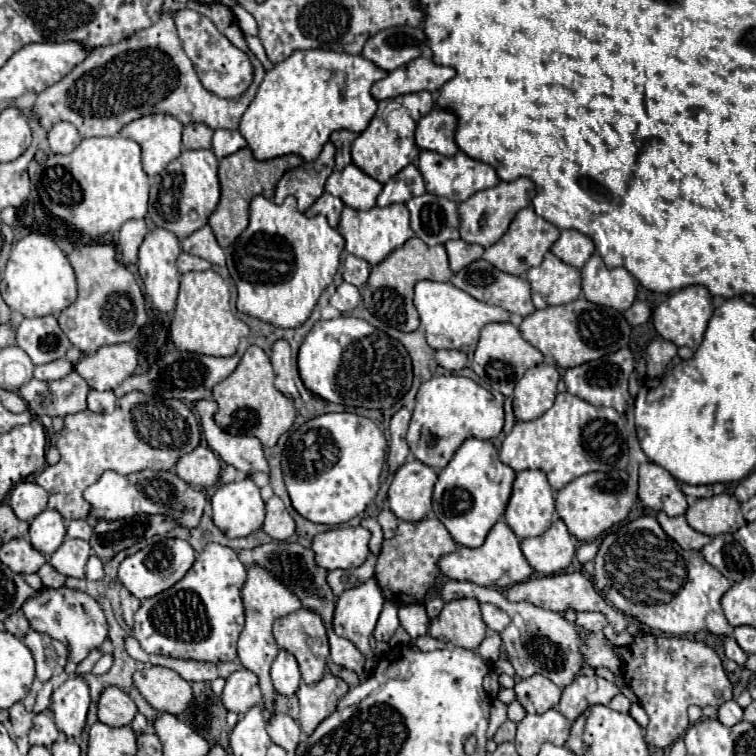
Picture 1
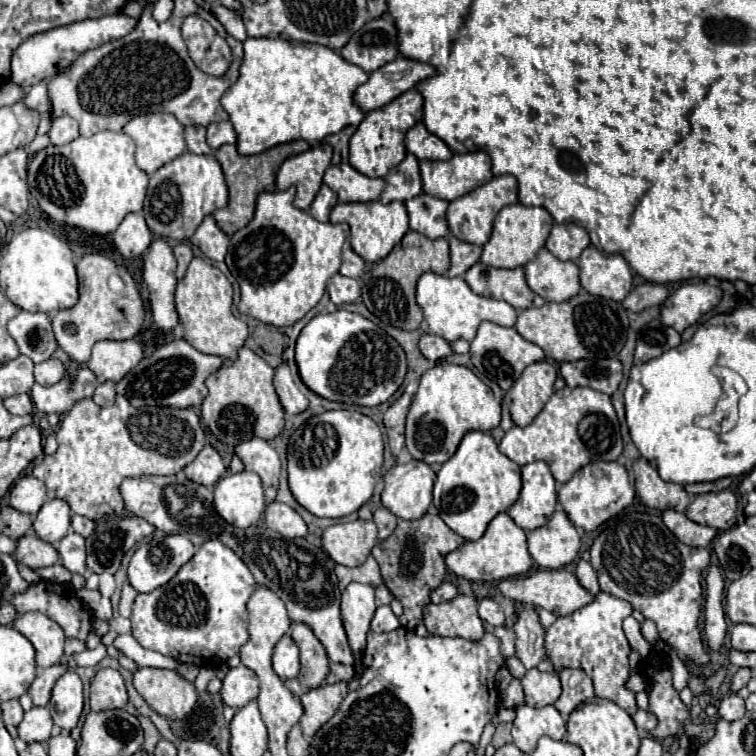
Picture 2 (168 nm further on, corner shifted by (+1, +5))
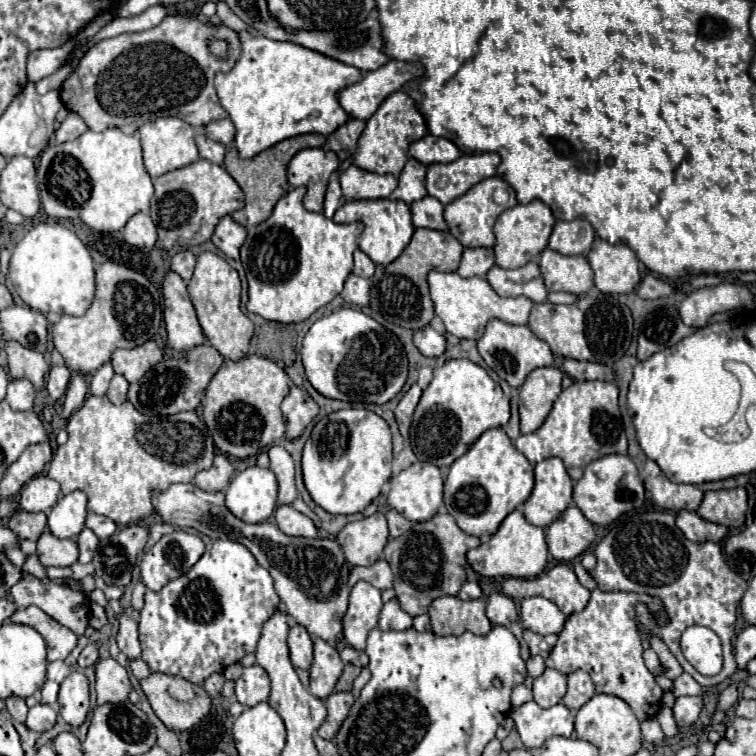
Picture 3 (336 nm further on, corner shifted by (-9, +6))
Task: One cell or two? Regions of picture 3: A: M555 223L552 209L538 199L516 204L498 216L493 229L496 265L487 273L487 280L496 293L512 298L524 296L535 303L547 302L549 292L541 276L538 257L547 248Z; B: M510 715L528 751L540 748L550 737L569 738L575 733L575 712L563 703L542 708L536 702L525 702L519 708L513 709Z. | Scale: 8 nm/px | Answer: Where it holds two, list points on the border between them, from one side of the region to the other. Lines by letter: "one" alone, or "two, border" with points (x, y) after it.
A: two, border (537, 260), (527, 261), (515, 268), (505, 268), (496, 265)
B: one

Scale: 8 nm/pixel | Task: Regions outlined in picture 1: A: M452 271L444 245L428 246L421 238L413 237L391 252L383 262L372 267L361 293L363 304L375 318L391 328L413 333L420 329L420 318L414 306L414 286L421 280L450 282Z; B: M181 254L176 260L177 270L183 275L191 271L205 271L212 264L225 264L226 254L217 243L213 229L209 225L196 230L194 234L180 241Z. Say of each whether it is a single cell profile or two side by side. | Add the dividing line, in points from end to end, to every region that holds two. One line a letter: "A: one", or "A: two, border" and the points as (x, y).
A: one
B: two, border (182, 251), (184, 250), (203, 257), (211, 264)

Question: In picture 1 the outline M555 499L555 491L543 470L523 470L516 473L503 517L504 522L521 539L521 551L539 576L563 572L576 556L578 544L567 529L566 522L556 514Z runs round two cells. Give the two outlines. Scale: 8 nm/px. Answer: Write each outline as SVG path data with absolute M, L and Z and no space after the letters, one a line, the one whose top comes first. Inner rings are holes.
M523 470L516 473L511 498L505 510L504 522L511 527L518 538L532 538L541 536L551 527L552 519L556 514L555 491L549 484L543 470Z
M558 514L554 515L551 527L544 534L524 538L520 545L525 559L539 576L563 572L576 556L578 546Z

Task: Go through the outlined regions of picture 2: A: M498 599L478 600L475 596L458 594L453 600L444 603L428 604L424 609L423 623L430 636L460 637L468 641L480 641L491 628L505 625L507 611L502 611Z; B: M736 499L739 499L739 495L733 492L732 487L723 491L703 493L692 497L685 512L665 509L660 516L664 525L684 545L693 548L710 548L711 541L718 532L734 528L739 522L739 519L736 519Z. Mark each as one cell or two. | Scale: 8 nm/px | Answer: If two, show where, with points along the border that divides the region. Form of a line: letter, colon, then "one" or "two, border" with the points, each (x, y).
A: two, border (479, 600), (477, 612), (479, 618), (488, 629)
B: two, border (685, 512), (695, 522), (707, 524), (719, 531)

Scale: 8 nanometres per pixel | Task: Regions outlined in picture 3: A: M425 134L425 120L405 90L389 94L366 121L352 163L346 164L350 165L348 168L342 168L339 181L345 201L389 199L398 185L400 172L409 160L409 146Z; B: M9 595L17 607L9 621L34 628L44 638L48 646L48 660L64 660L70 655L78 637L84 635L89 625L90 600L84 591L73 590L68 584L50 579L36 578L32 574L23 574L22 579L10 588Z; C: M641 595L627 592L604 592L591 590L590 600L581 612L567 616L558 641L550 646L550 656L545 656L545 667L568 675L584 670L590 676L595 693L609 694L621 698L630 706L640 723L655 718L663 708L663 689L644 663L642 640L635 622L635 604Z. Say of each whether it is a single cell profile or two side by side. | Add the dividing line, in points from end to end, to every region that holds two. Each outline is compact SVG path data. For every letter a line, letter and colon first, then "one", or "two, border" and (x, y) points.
A: two, border (351, 163), (368, 171), (383, 174), (392, 173), (397, 177)
B: two, border (17, 608), (26, 607), (30, 604), (37, 605), (53, 619), (69, 627), (78, 636)
C: one

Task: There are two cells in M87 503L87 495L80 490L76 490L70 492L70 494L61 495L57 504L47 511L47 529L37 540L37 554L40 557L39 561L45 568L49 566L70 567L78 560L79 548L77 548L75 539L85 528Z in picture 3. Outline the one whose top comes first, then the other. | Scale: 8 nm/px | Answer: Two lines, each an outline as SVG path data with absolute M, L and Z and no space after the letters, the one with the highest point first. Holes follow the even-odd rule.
M80 490L61 495L57 504L47 511L47 529L56 538L77 539L85 528L87 495Z
M45 529L37 540L37 554L45 568L49 566L65 568L78 560L79 548L75 539L56 538L49 529Z

